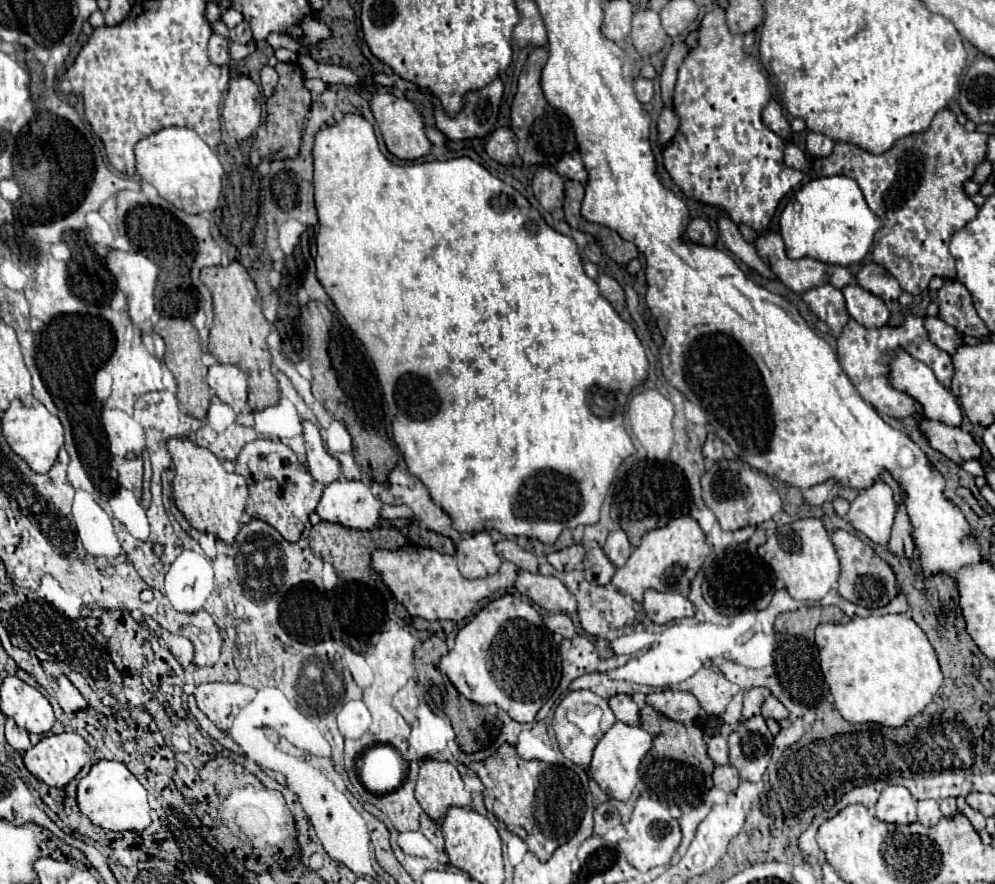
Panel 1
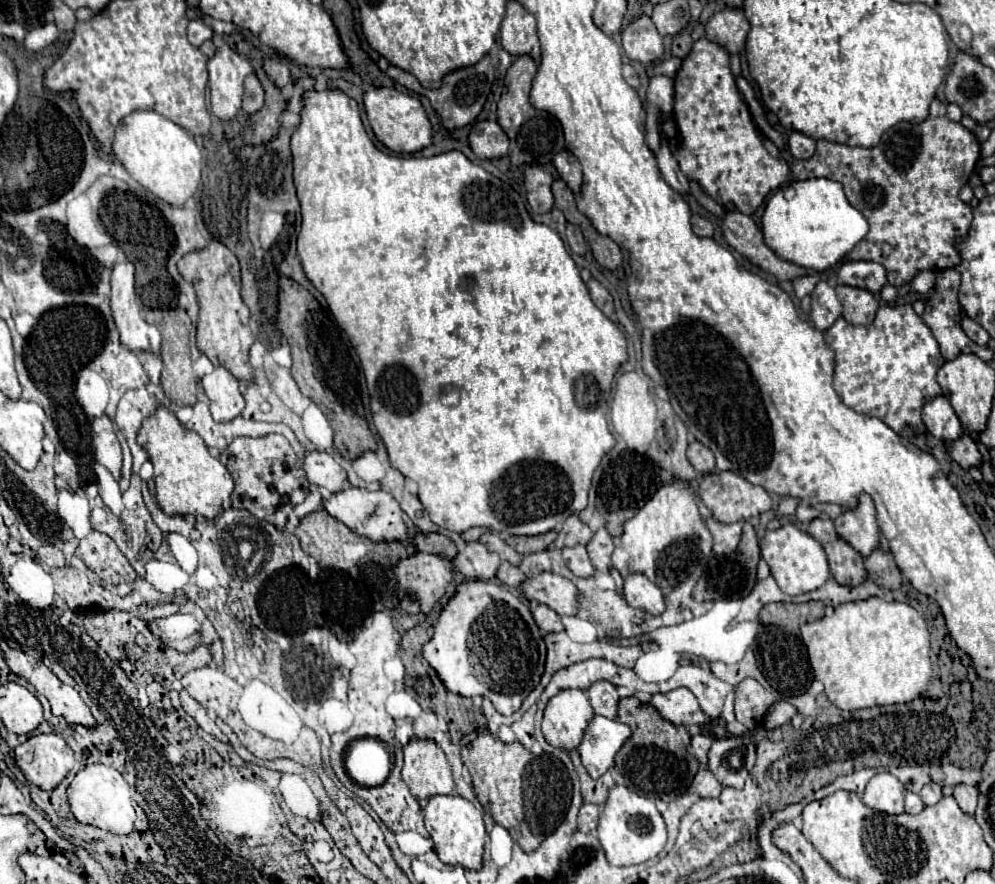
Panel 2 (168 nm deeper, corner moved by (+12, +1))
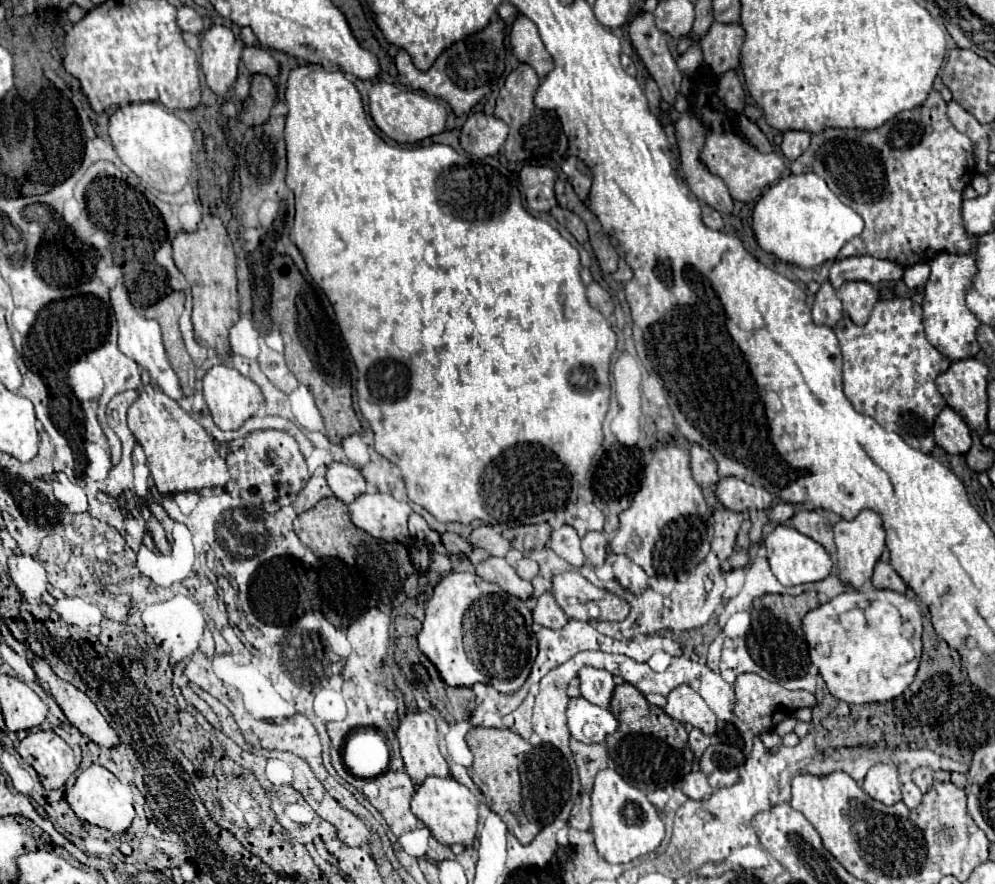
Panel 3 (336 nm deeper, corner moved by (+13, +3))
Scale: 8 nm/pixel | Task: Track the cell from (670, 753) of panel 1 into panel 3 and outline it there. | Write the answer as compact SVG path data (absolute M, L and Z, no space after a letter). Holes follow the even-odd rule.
M630 683L618 685L610 699L610 711L618 719L618 729L608 735L606 745L616 771L624 777L624 781L638 787L640 791L654 791L668 785L678 785L682 775L690 773L692 753L688 743L678 737L674 719L662 709L650 705L636 687Z

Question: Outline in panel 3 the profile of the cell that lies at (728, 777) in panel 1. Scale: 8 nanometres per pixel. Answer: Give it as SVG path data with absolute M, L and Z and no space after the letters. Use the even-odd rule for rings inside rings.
M696 771L696 773L684 775L684 779L682 779L682 791L684 791L684 795L688 795L690 799L708 799L708 797L712 797L718 789L710 787L708 781L706 781L706 777L704 777L700 771Z

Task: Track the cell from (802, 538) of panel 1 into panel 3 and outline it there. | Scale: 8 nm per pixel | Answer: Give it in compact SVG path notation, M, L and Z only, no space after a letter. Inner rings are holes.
M776 525L776 529L764 539L764 543L766 543L766 551L768 551L770 569L782 585L800 585L800 583L822 581L830 575L832 557L828 555L828 551L814 539L792 529L790 525Z

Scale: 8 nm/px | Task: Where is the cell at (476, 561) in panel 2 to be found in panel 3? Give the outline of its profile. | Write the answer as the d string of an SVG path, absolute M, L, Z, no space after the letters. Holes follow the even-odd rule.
M488 557L476 565L476 573L484 581L500 585L504 591L508 591L510 595L516 595L518 599L528 601L532 597L532 591L534 591L532 583L526 579L520 579L520 575L516 575L514 567L508 565L506 559Z

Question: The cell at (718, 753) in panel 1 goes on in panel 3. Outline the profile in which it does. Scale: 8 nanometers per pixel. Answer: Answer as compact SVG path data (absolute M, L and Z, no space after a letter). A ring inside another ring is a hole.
M690 729L690 739L688 739L688 745L694 753L696 759L700 759L700 755L704 753L704 749L713 742L713 738L709 735L704 735L700 729Z

